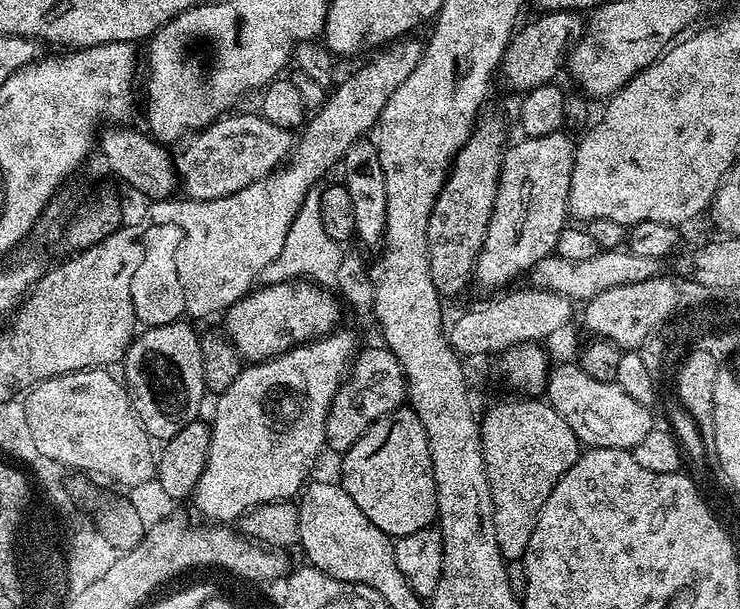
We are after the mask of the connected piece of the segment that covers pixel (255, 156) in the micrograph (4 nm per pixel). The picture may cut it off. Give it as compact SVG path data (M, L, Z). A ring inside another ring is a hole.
M259 114L236 115L213 120L183 145L184 153L176 160L176 170L179 187L184 187L183 195L187 199L213 200L242 190L250 186L250 182L258 182L275 172L291 157L294 136L289 129L274 126L274 122Z

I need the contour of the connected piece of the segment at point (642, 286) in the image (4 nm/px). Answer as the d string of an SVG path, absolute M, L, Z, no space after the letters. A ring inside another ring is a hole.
M665 280L634 282L626 286L614 286L610 290L602 290L593 300L587 301L584 308L584 328L593 337L608 340L622 350L629 350L633 345L643 347L644 337L652 328L663 320L672 309L675 290L672 283Z

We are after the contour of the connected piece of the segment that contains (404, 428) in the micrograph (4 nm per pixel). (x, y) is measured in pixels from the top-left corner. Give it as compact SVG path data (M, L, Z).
M401 406L378 417L343 453L340 484L354 498L358 510L390 538L433 527L437 519L434 470L426 430L422 430L416 411Z

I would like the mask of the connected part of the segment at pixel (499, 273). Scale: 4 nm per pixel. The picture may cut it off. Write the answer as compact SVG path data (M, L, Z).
M567 131L551 132L545 136L520 138L516 145L504 153L504 165L500 167L500 181L494 200L494 210L490 214L490 226L482 242L482 250L476 259L475 283L484 288L500 288L520 275L531 273L532 267L542 258L553 255L558 242L558 234L569 223L568 195L570 178L574 170L576 144Z

